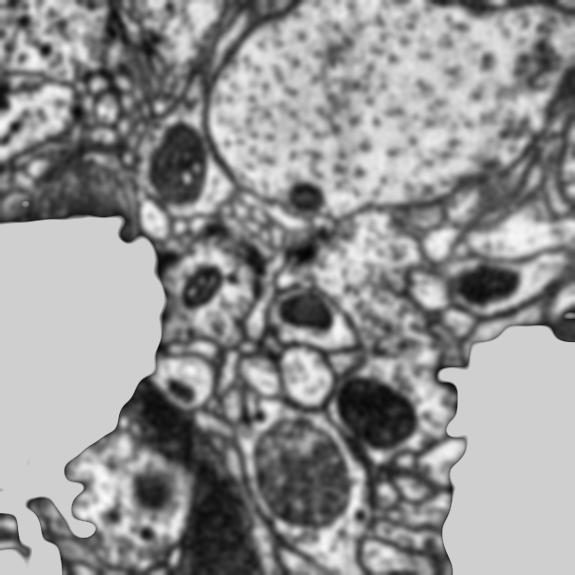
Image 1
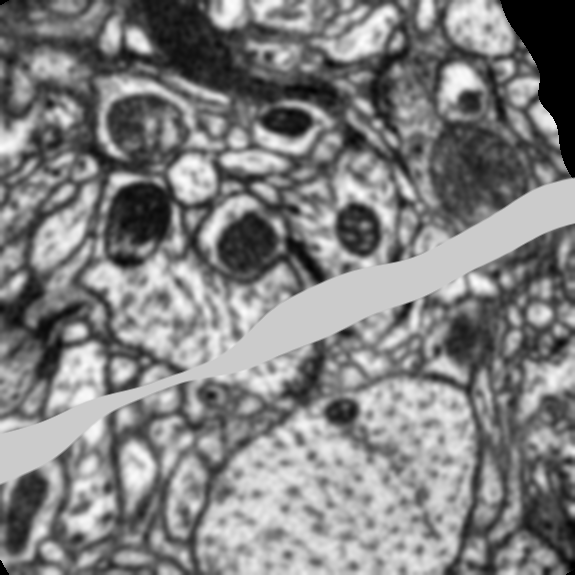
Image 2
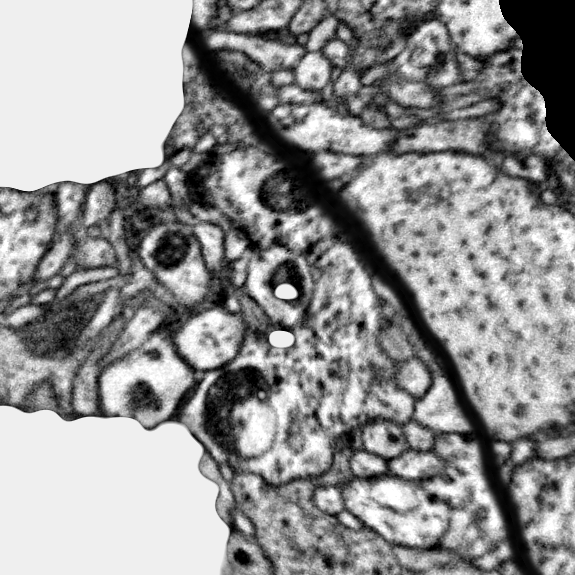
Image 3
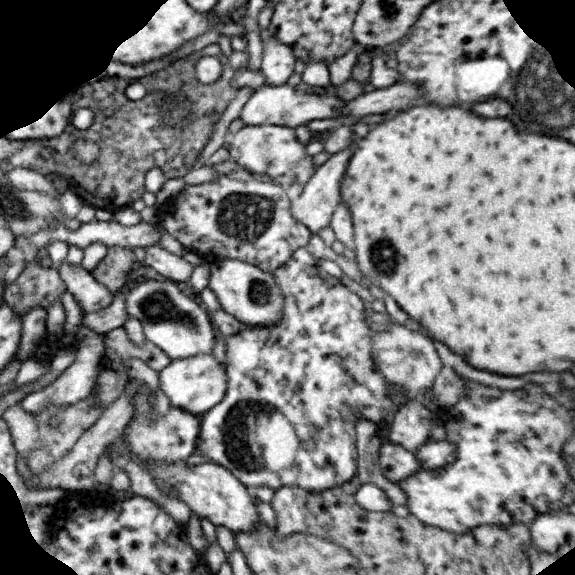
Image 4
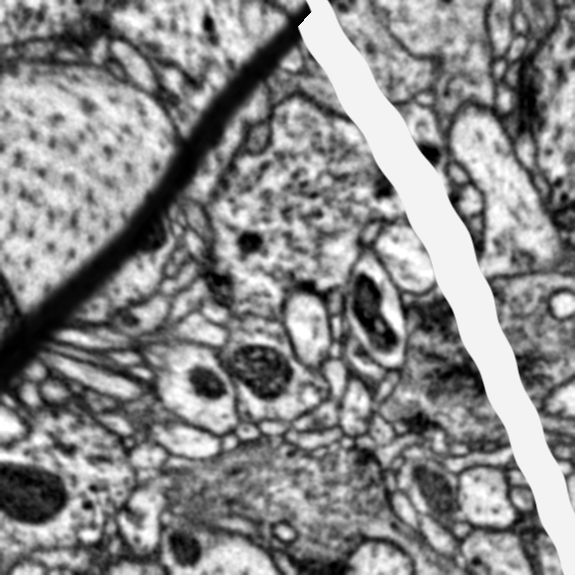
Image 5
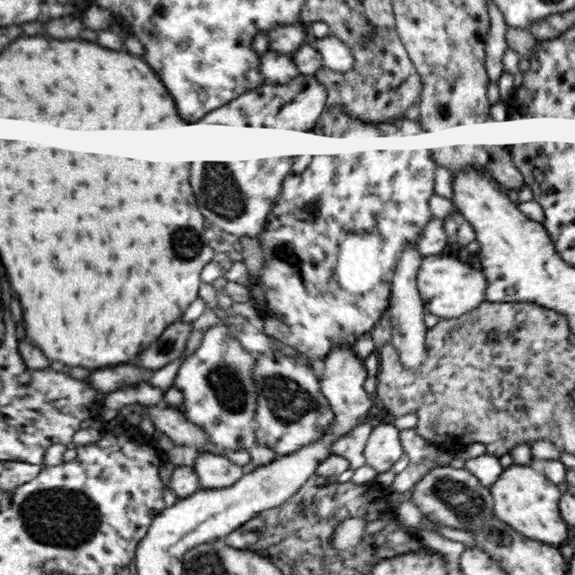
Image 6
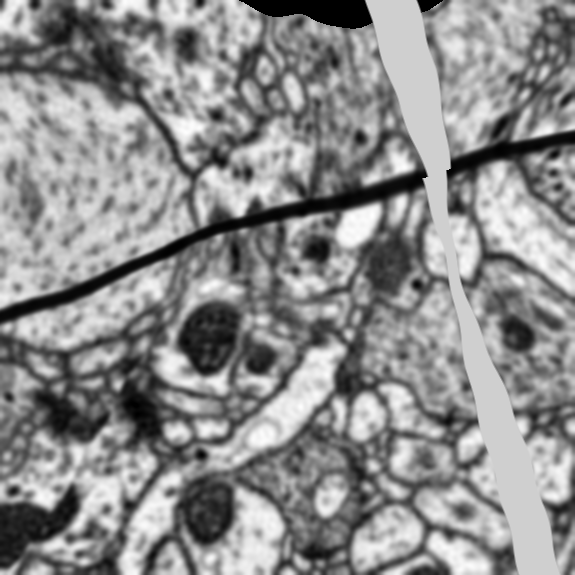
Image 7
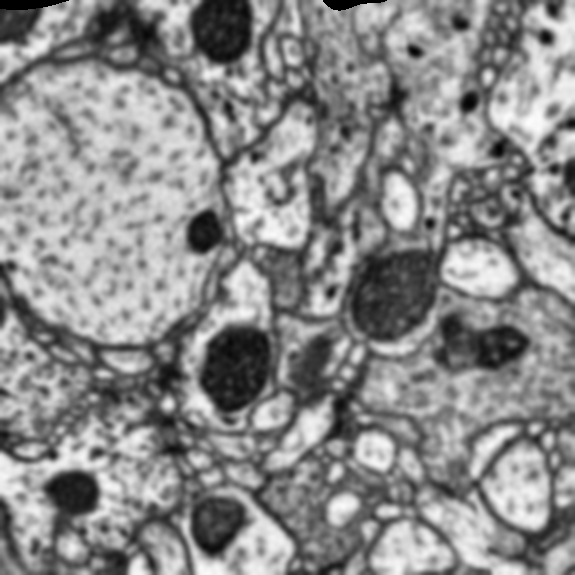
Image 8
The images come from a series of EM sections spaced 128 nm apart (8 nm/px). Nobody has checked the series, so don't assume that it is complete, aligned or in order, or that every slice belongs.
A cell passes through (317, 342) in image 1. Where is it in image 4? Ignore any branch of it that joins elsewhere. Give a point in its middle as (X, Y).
(253, 298)

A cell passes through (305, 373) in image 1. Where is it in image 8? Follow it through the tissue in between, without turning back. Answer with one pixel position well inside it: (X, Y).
(478, 267)

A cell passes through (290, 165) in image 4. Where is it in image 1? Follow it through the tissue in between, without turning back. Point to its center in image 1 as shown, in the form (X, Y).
(153, 224)

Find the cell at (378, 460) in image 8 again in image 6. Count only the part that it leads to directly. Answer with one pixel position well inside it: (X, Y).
(383, 451)

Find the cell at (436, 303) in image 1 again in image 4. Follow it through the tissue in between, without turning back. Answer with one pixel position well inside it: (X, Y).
(410, 428)

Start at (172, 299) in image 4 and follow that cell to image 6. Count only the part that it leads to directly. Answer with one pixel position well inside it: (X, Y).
(410, 331)

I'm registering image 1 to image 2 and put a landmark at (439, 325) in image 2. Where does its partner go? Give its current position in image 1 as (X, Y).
(189, 190)

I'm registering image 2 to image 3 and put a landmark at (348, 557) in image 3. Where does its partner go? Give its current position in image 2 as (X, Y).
(18, 371)

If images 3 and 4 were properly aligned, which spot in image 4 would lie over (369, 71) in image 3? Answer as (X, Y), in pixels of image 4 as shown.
(331, 41)

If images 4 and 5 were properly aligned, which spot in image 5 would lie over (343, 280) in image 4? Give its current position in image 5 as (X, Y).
(196, 256)

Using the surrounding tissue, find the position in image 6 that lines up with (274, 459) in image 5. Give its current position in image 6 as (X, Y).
(289, 488)

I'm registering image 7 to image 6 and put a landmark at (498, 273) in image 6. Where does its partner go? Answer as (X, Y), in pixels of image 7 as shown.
(478, 220)

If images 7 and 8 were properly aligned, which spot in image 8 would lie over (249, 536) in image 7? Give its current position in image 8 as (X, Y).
(251, 562)

